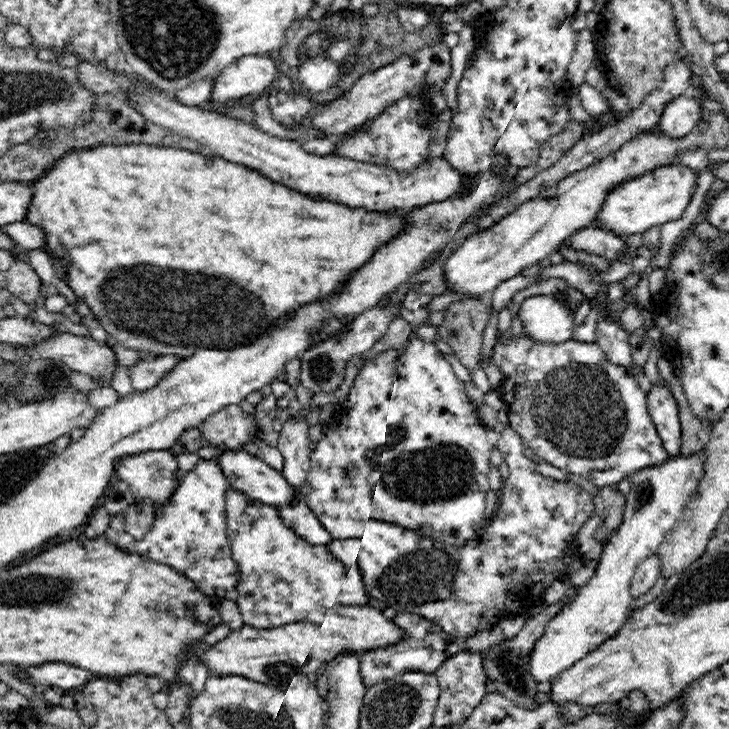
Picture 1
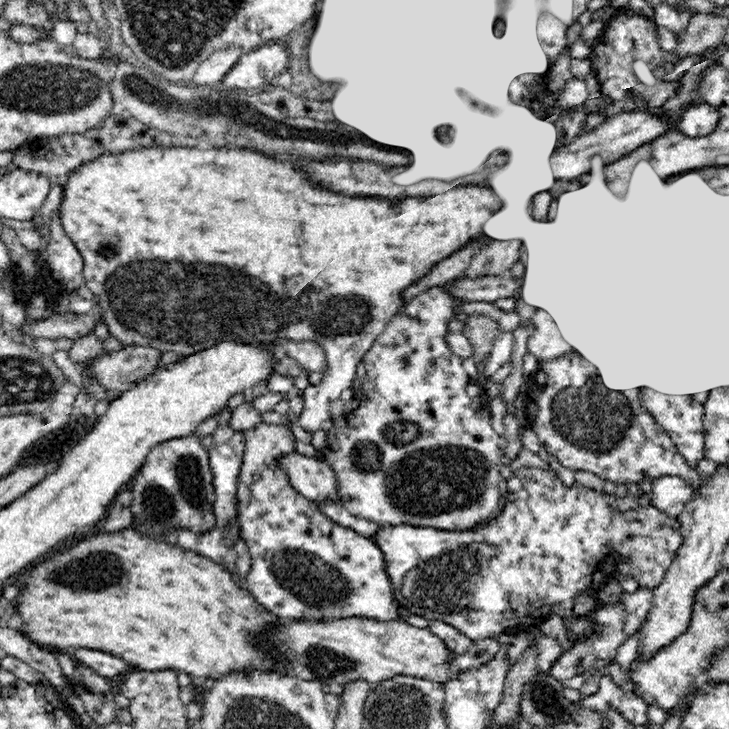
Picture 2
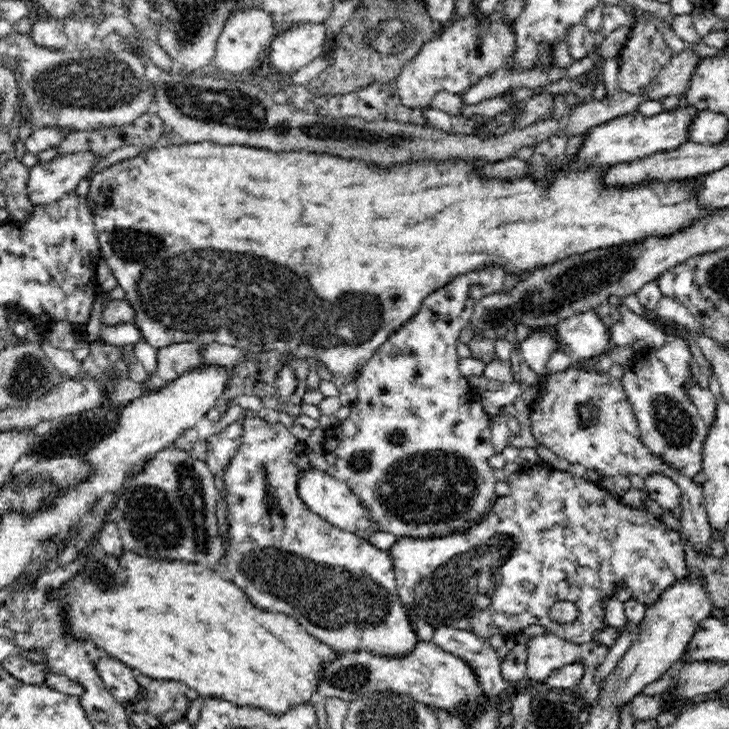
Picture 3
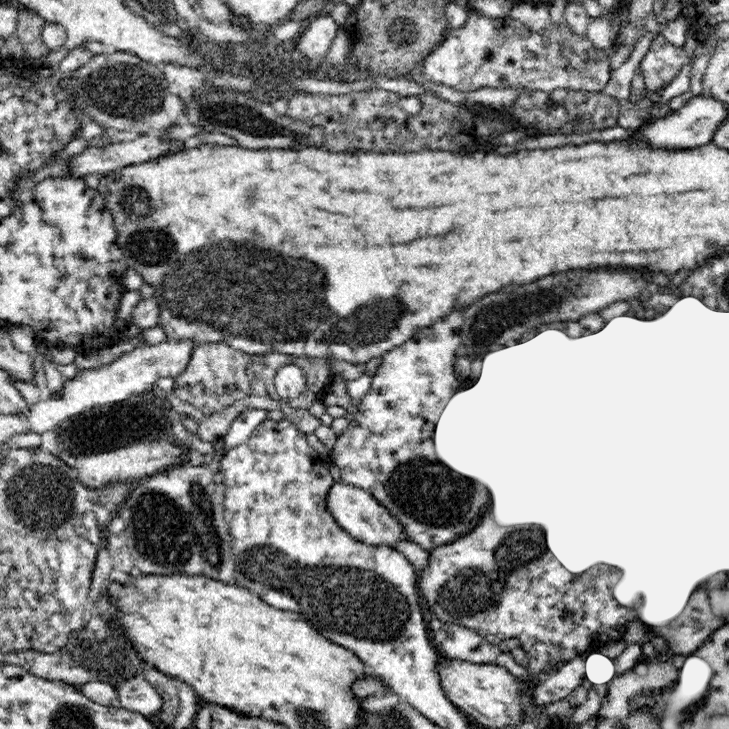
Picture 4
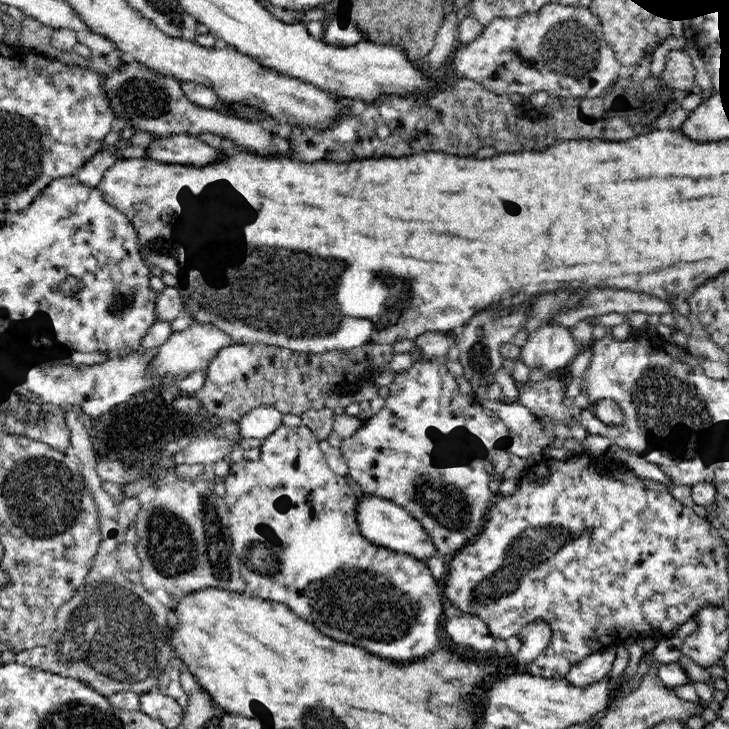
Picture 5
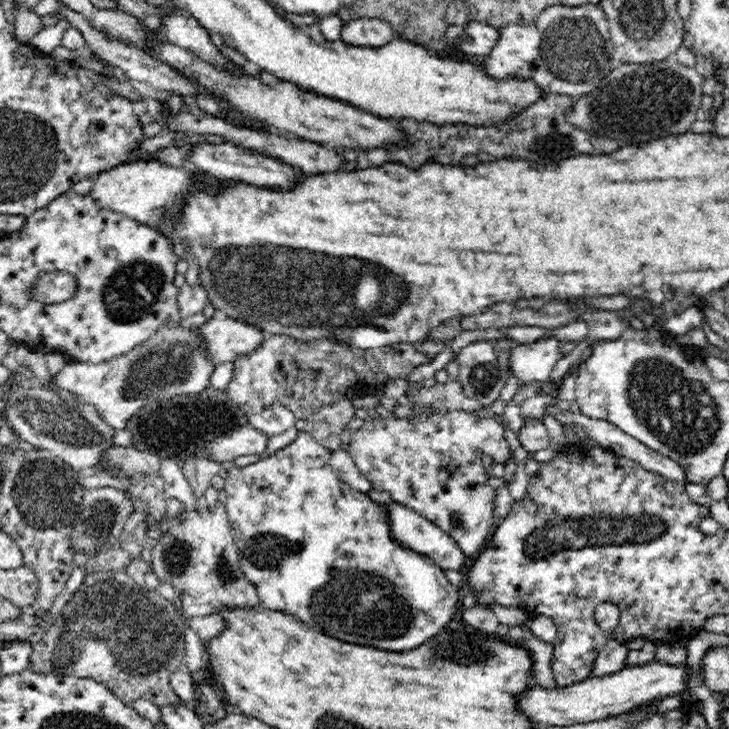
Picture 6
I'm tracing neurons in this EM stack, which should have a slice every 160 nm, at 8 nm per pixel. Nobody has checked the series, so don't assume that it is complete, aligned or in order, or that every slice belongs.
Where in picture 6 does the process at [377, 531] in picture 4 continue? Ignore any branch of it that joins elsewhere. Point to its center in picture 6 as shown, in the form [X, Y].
[411, 529]

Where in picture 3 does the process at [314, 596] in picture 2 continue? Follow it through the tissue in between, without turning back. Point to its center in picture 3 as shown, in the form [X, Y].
[289, 561]

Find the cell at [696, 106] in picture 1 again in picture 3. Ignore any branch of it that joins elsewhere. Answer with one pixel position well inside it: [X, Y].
[710, 128]

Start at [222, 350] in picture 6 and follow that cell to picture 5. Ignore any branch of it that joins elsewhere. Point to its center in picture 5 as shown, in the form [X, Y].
[194, 350]

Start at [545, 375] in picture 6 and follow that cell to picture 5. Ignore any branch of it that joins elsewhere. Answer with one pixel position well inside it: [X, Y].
[553, 346]

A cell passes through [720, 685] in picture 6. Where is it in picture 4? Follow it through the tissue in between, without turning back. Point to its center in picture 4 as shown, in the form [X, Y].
[688, 628]

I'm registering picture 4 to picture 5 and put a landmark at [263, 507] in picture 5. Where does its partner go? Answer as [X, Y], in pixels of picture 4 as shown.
[263, 507]

